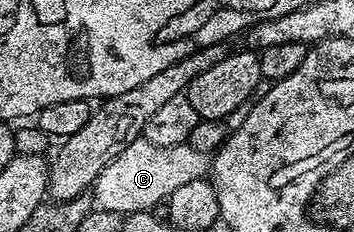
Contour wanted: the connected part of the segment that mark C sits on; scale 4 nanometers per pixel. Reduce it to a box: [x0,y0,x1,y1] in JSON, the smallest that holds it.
[91,138,210,214]

